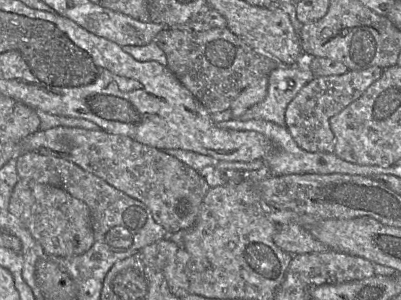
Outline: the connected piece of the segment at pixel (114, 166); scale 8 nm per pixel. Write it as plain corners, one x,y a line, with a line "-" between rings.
54,127
37,131
19,143
19,154
36,152
66,159
83,170
105,180
128,196
144,203
168,234
191,228
198,217
201,203
210,189
205,178
179,159
128,136
101,129

